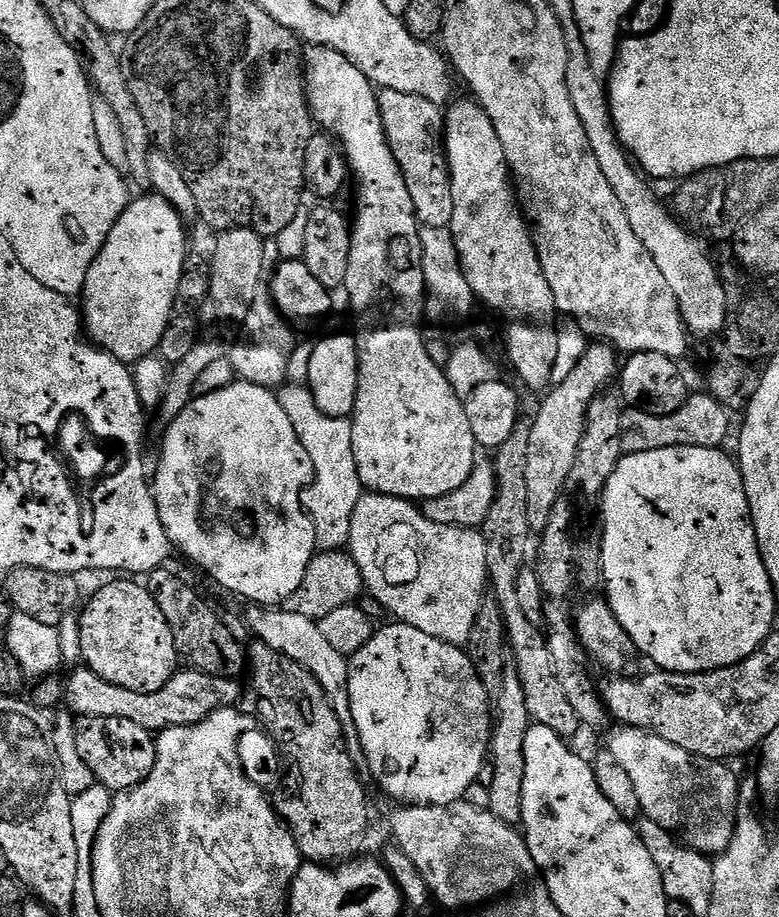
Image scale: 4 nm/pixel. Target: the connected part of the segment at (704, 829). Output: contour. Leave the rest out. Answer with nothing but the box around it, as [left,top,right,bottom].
[610,728,740,858]

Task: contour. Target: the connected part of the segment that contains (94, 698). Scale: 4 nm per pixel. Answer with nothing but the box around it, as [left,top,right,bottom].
[68,666,241,734]

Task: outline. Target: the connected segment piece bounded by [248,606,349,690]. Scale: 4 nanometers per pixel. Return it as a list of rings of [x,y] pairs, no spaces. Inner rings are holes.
[[[252,606],[249,609],[248,624],[257,641],[297,660],[325,689],[347,689],[349,661],[331,645],[317,621],[297,612],[288,612],[283,606]]]

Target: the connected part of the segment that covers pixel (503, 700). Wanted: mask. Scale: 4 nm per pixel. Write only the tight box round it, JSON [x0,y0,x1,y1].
[489,674,534,826]

